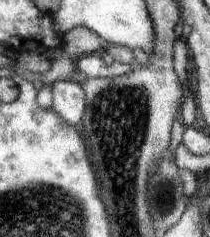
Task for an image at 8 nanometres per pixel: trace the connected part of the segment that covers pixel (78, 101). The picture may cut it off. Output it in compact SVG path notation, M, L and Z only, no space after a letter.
M78 78L55 80L51 86L52 110L72 126L79 125L84 114L85 96Z

